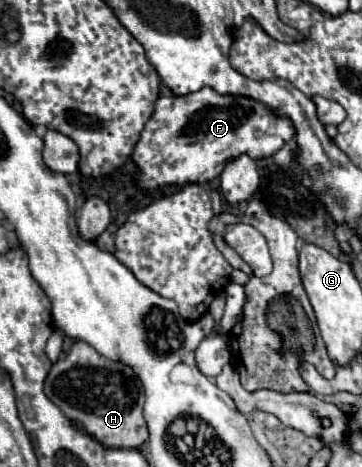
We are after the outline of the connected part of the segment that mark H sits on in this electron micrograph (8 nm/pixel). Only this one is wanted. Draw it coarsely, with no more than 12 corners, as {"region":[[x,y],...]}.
{"region":[[75,342],[45,396],[97,442],[147,438],[137,374]]}

